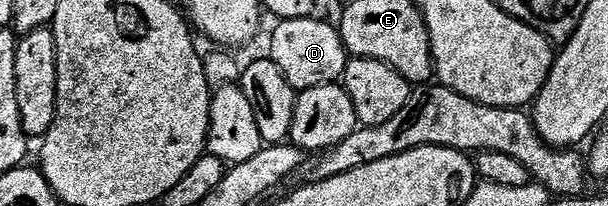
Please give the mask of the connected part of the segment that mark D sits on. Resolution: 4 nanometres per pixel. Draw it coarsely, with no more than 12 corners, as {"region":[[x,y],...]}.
{"region":[[319,16],[277,20],[270,60],[299,91],[339,82],[350,60]]}

